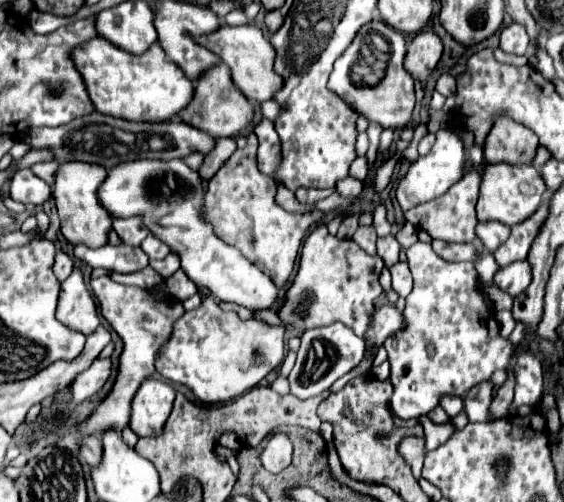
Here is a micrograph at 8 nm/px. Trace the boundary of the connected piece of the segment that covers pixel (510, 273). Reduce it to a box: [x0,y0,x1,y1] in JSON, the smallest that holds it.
[494,260,530,298]

